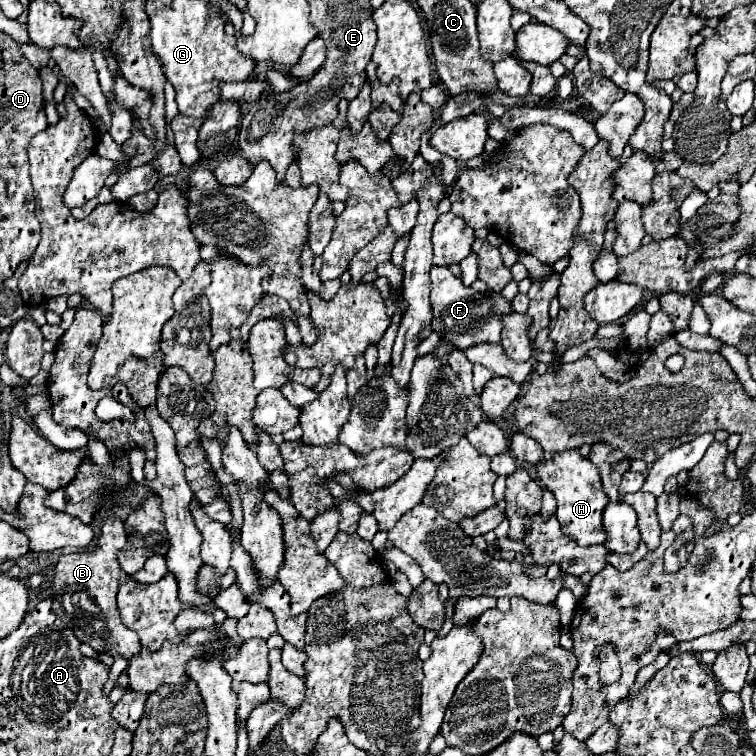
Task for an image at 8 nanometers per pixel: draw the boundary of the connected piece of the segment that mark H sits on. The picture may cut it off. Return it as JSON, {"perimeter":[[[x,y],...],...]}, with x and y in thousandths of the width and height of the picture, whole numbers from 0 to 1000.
{"perimeter":[[[749,594],[741,599],[730,599],[720,610],[709,615],[709,631],[717,636],[717,642],[733,652],[738,663],[735,684],[746,697],[746,705],[754,710],[762,710],[765,721],[791,721],[802,716],[802,708],[796,702],[796,676],[804,665],[804,657],[796,649],[794,626],[783,615],[783,610],[772,607],[765,594]]]}

